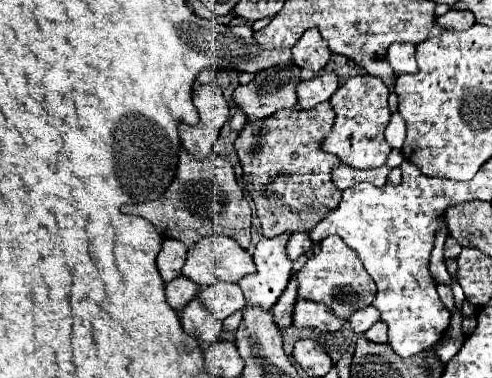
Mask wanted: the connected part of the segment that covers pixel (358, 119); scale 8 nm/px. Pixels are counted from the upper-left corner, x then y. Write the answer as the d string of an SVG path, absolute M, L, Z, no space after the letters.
M355 76L349 78L331 96L331 106L335 110L335 124L331 136L323 142L323 150L339 156L339 160L357 170L379 168L387 162L391 146L385 140L385 128L389 124L391 112L387 108L387 86L375 76Z

